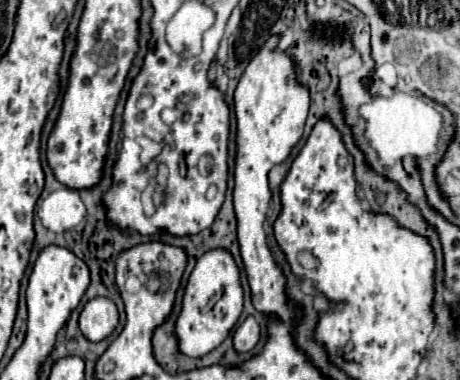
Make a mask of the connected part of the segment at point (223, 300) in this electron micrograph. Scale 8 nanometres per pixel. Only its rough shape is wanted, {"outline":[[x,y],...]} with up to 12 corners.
{"outline":[[224,248],[206,252],[176,322],[180,352],[208,354],[244,306]]}

